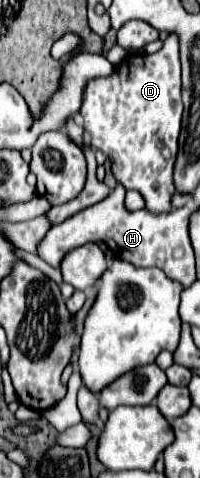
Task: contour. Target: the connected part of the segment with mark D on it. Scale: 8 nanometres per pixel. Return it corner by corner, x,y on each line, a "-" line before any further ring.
169,36
165,46
155,54
135,52
125,56
125,60
115,68
111,76
93,78
85,84
81,116
85,122
85,130
91,136
91,146
97,146
109,160
111,172
115,180
125,186
125,190
137,190
145,198
145,208
153,214
165,214
173,210
171,198
177,192
173,184
173,166
179,148
179,132
181,132
181,62
179,62
179,40
177,36

